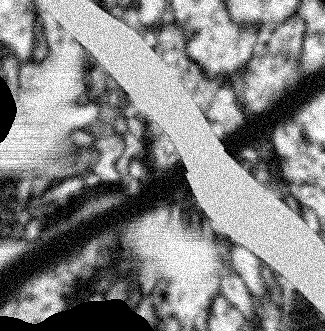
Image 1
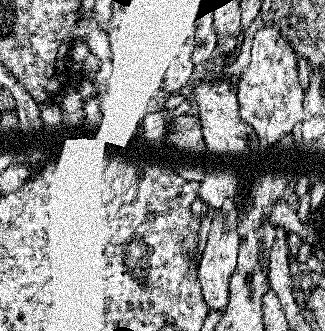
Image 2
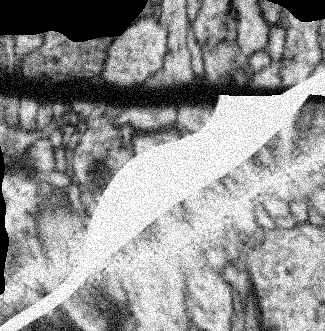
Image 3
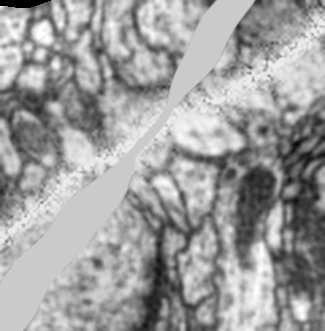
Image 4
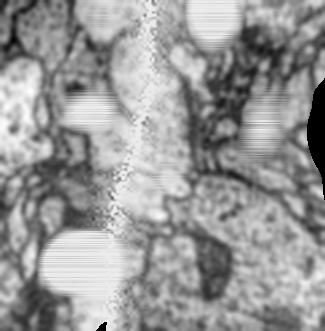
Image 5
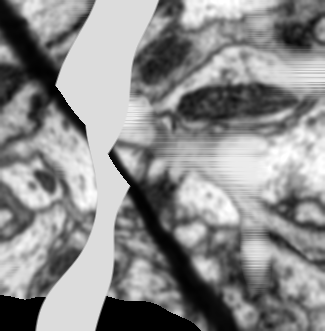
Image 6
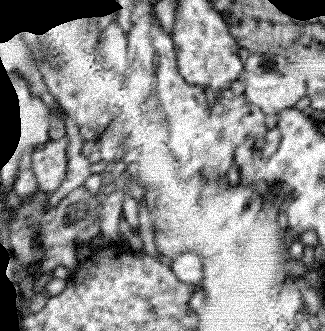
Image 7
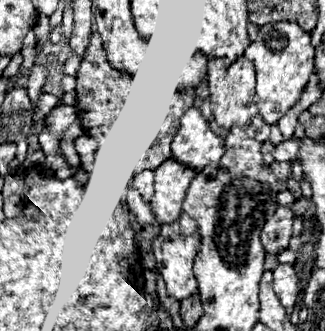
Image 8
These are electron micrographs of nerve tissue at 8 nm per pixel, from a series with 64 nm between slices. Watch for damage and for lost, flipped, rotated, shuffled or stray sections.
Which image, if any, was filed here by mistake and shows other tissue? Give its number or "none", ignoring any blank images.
6

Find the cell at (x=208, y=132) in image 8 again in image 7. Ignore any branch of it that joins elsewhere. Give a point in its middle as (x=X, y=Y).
(x=229, y=220)

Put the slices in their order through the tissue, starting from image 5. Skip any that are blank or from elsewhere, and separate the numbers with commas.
5, 2, 7, 1, 8, 4, 3

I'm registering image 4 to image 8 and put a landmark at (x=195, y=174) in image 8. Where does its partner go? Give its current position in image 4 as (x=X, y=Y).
(x=216, y=172)

